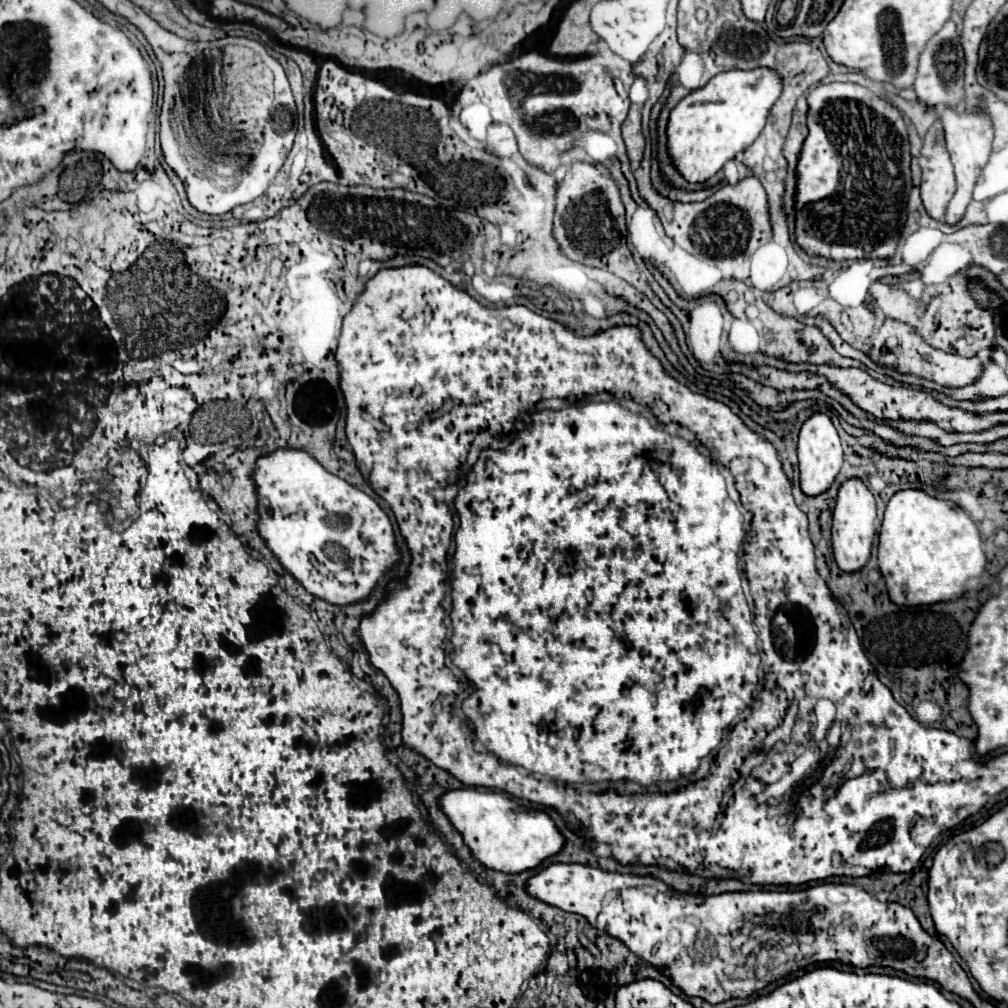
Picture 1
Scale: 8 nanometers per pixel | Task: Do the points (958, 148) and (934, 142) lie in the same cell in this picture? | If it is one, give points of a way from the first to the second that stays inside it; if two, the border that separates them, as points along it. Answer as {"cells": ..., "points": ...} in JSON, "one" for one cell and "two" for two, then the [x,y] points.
{"cells":"two","points":[[939,119],[944,128],[946,147],[949,151],[951,162],[954,166],[955,178]]}

